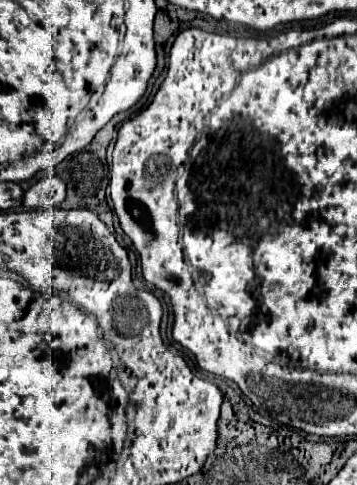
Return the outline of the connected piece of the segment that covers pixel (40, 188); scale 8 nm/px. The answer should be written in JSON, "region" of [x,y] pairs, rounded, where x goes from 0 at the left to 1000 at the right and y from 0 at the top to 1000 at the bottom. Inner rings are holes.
{"region":[[[137,359],[98,375],[64,408],[76,429],[154,429],[182,408],[182,375],[160,359]]]}

